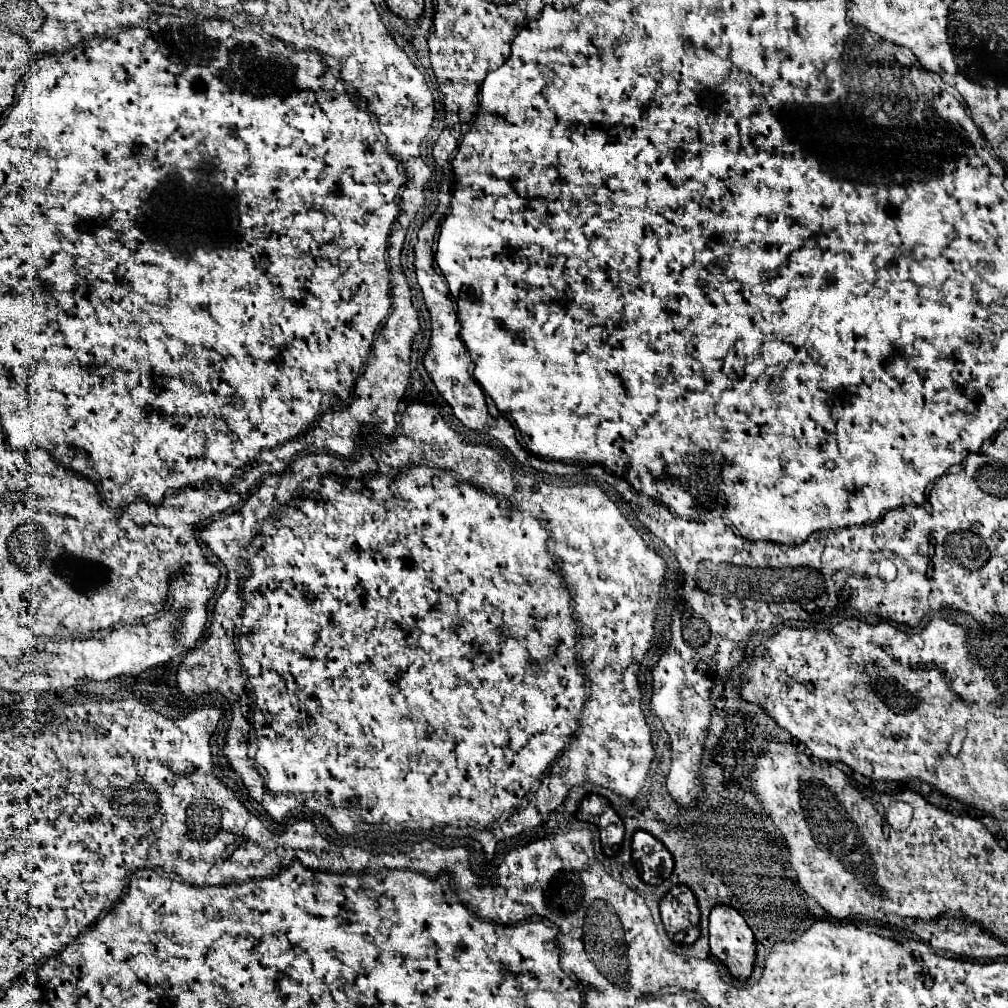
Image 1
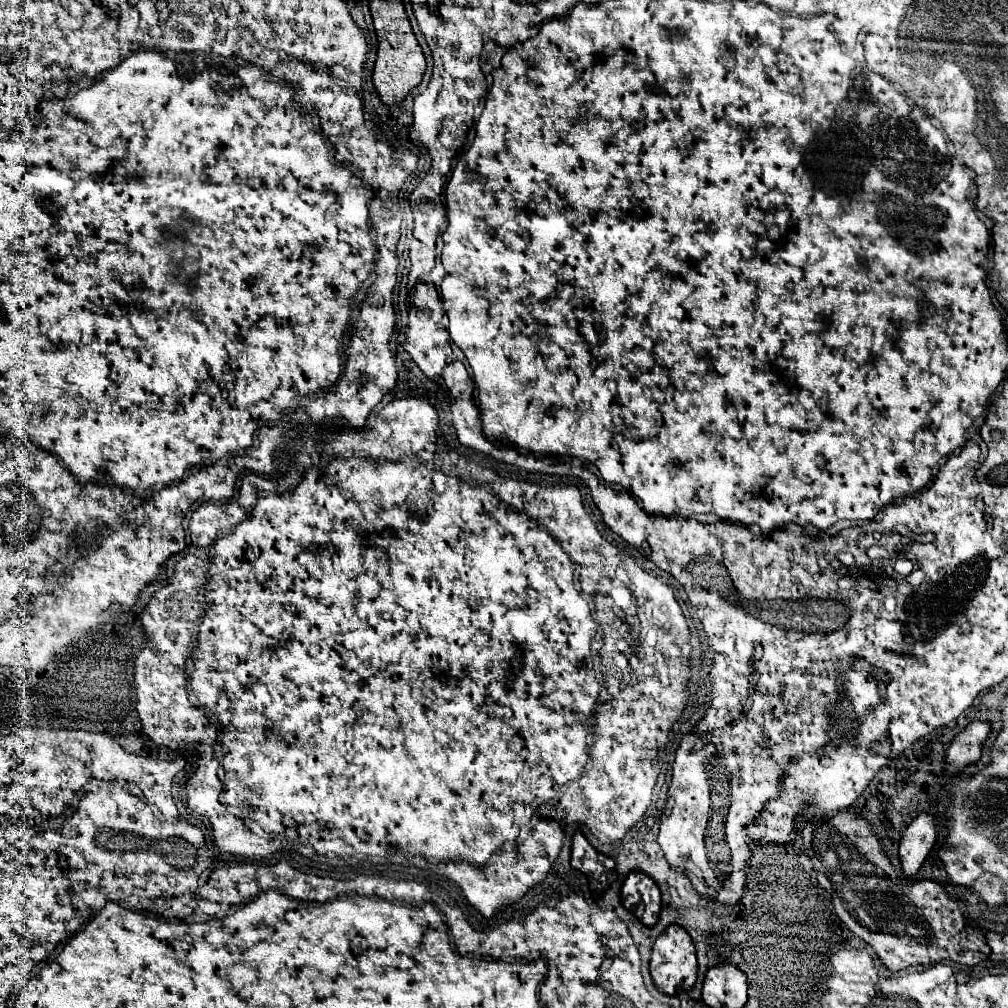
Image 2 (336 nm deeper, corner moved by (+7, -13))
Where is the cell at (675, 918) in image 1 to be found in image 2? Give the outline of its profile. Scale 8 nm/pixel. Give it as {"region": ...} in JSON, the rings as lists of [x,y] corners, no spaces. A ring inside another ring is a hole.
{"region":[[[676,923],[670,925],[654,943],[650,975],[666,995],[688,991],[696,981],[696,953],[690,935]]]}

